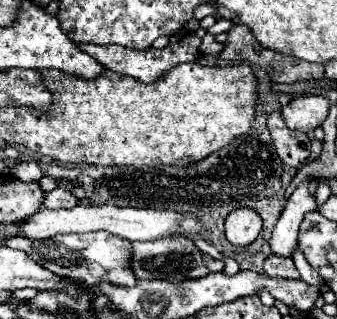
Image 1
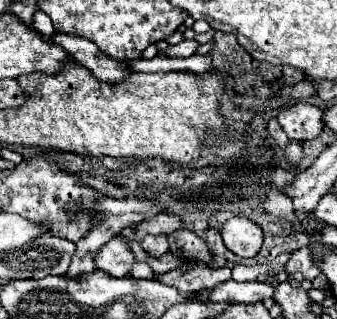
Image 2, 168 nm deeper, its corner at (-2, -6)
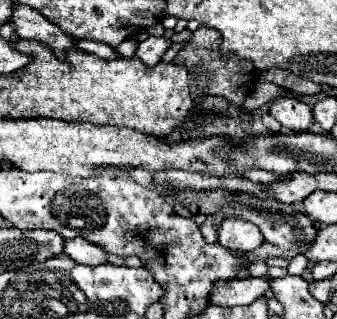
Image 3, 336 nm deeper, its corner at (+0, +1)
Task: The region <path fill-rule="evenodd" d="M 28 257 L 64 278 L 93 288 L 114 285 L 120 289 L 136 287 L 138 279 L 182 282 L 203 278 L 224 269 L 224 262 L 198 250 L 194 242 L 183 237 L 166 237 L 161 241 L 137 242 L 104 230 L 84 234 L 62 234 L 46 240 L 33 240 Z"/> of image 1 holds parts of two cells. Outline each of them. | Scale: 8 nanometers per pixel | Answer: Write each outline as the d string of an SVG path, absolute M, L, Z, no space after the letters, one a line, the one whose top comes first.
M104 230L33 240L28 257L52 273L69 278L84 288L107 284L118 286L120 289L132 289L138 283L135 271L132 270L132 241Z
M166 237L161 241L132 241L132 270L136 279L182 282L203 278L224 269L224 262L198 250L194 242L183 237Z

